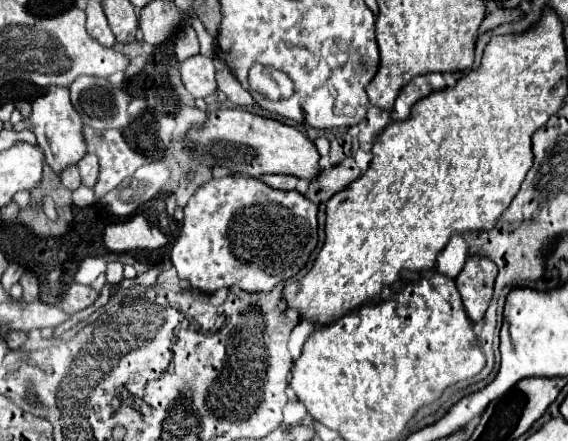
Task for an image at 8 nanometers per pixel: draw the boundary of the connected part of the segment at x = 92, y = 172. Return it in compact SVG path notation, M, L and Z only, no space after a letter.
M84 155L78 163L78 169L80 169L80 175L82 175L82 185L86 187L94 187L96 185L96 179L98 179L98 173L100 173L100 167L98 167L98 159L96 155Z

